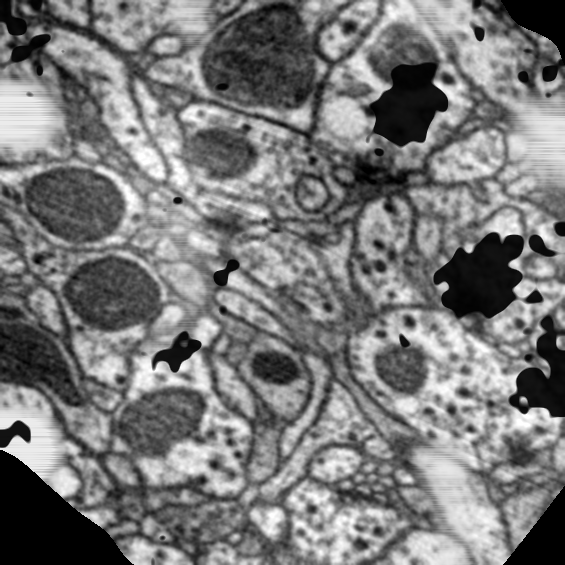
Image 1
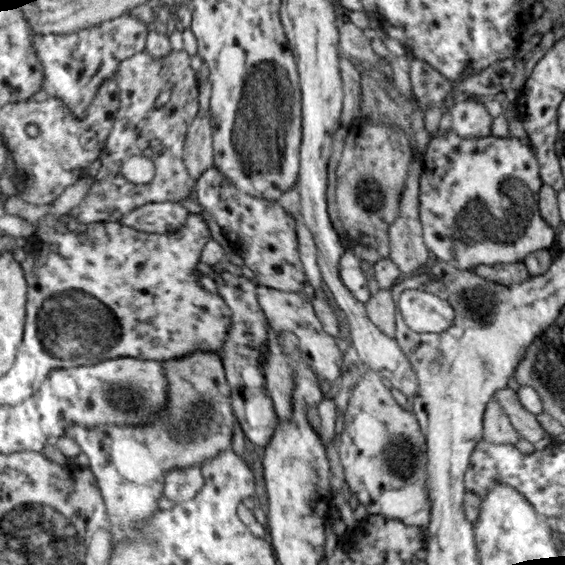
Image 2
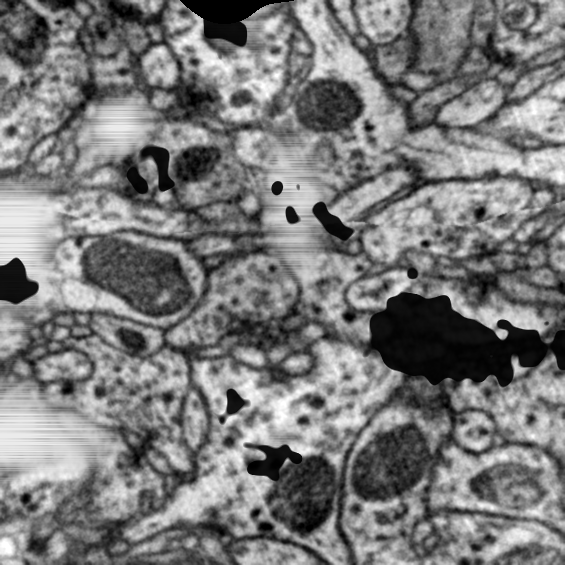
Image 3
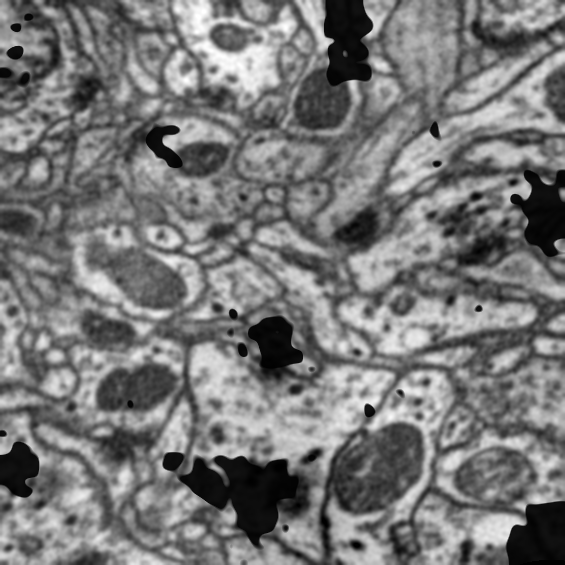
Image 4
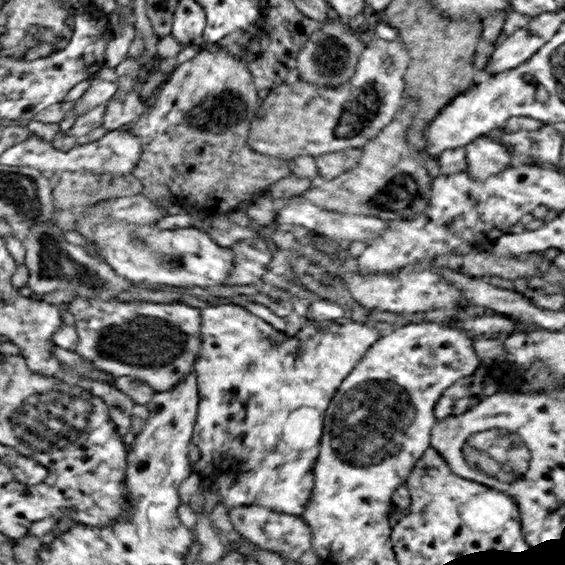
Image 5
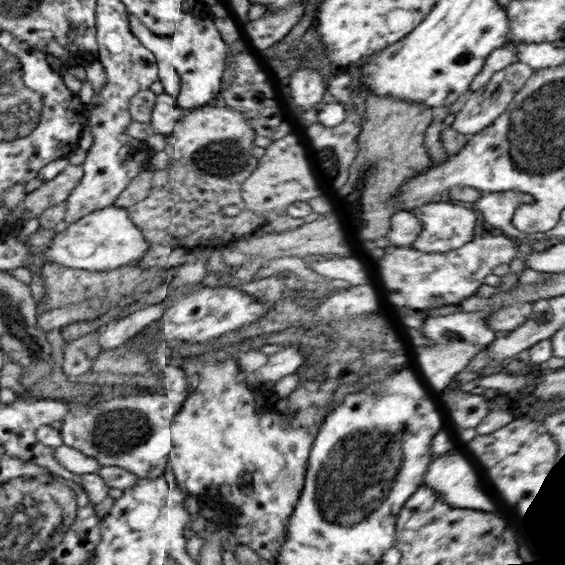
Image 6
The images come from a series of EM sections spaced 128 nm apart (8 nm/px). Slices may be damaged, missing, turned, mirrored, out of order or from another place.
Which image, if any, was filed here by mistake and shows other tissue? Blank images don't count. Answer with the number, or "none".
none

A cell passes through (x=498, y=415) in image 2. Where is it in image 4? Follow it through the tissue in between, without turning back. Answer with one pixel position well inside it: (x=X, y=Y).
(x=471, y=93)

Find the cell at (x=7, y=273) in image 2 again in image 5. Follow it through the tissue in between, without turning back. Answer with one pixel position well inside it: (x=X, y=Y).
(x=287, y=534)

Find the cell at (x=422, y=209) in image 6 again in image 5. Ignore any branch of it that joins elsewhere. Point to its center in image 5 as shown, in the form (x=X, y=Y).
(x=485, y=157)

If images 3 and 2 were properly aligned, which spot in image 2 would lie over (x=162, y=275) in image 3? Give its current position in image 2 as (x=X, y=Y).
(x=262, y=156)

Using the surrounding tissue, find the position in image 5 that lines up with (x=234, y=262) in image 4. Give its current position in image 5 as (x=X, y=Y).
(x=245, y=233)

